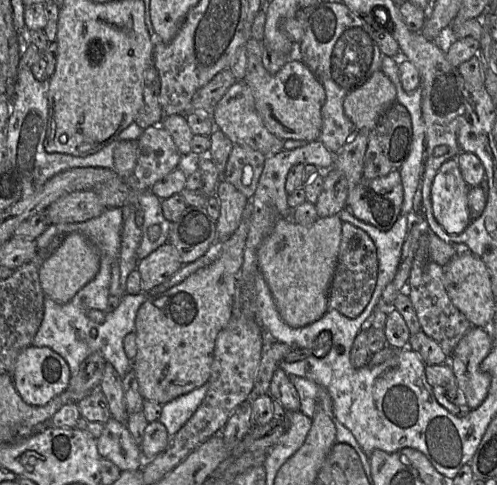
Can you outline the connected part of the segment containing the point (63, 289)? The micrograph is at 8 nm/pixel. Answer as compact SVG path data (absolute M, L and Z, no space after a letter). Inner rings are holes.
M82 234L66 235L59 247L49 255L39 269L39 280L45 297L59 304L68 303L100 268L100 256L93 244Z

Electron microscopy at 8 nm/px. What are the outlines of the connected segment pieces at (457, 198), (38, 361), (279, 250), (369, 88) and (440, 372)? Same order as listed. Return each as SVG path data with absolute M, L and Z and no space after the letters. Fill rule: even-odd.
M444 162L434 178L431 201L435 219L449 234L462 233L471 222L468 209L469 189L457 162Z
M29 346L17 357L12 380L22 400L31 406L45 406L67 390L71 378L67 362L48 347Z
M337 215L317 218L307 226L280 217L257 250L259 271L269 286L281 319L292 328L314 323L328 311L342 224Z
M382 70L375 71L361 86L350 92L343 101L345 115L354 124L356 133L370 133L384 111L396 102L396 88Z
M449 362L443 364L426 364L425 374L432 387L441 386L449 400L461 407L461 416L465 416L471 409L466 404L465 396L457 384L453 369Z

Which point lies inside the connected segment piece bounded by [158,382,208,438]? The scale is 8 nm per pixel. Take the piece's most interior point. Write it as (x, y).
(174, 414)

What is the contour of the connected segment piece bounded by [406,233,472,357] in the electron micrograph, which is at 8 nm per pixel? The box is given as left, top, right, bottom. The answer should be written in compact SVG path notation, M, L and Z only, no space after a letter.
M423 233L419 238L419 246L414 254L406 291L417 314L421 330L434 339L444 353L450 357L472 324L452 303L444 286L443 266L430 259L428 246L428 233Z

